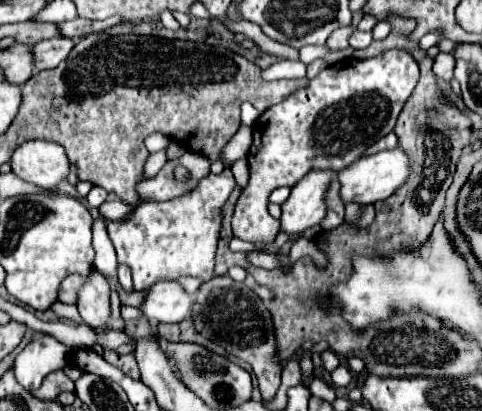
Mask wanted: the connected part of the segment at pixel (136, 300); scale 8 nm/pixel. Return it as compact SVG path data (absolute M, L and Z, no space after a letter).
M117 287L117 289L119 289L119 295L121 295L123 305L131 305L131 307L139 307L139 305L143 303L143 295L147 293L147 289L145 289L145 291L141 291L141 293L129 293L129 295L125 295L121 287Z

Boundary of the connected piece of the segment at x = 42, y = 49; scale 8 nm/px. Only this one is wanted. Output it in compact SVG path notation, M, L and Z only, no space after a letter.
M53 37L47 41L39 41L33 47L35 71L57 67L63 59L67 59L73 47L75 47L75 39L67 39L67 37Z

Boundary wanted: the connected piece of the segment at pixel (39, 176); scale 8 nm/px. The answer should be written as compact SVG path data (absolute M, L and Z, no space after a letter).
M27 141L19 145L11 157L11 167L17 177L45 191L55 191L69 175L69 159L57 143Z

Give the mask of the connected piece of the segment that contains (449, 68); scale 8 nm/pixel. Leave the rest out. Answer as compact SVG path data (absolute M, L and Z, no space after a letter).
M439 53L435 57L435 65L433 65L433 71L437 77L445 79L445 81L451 81L453 77L453 69L455 69L455 57L449 55L449 53Z

